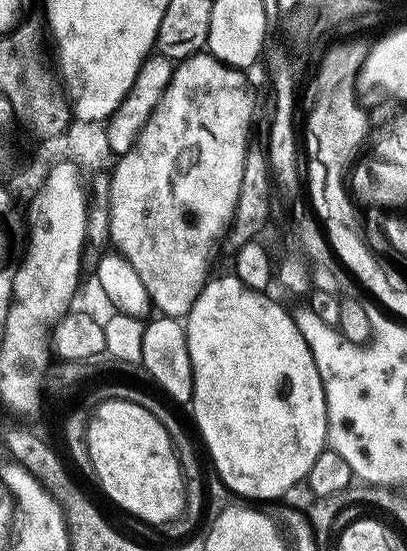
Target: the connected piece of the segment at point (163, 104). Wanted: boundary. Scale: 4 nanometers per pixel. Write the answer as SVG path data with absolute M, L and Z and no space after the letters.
M209 53L191 55L182 60L172 70L171 80L161 97L161 101L153 109L149 121L141 129L141 133L135 138L135 143L129 149L129 153L118 156L114 160L115 172L110 172L111 188L108 189L109 195L109 235L110 246L118 254L125 257L129 265L133 265L133 270L137 272L137 277L141 277L145 284L145 293L149 293L151 306L160 316L168 319L182 320L193 309L197 297L203 292L203 286L207 283L207 278L203 275L203 267L212 270L207 264L207 251L211 251L211 239L219 235L223 230L223 223L232 223L235 212L231 207L238 209L238 199L235 198L235 191L241 193L241 183L243 170L246 165L246 155L249 140L251 138L251 118L255 115L255 95L251 92L251 83L246 79L244 72L238 67L230 67L214 59Z

